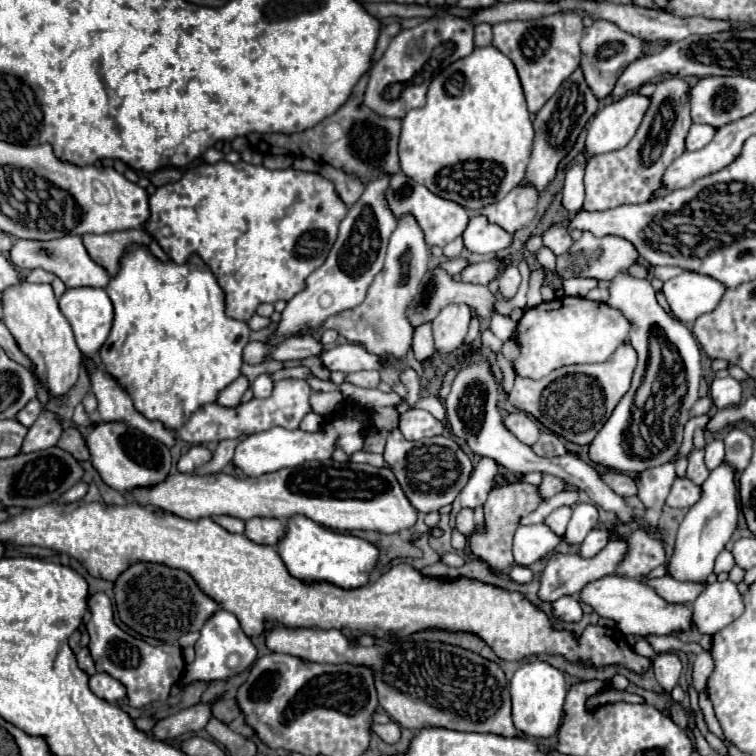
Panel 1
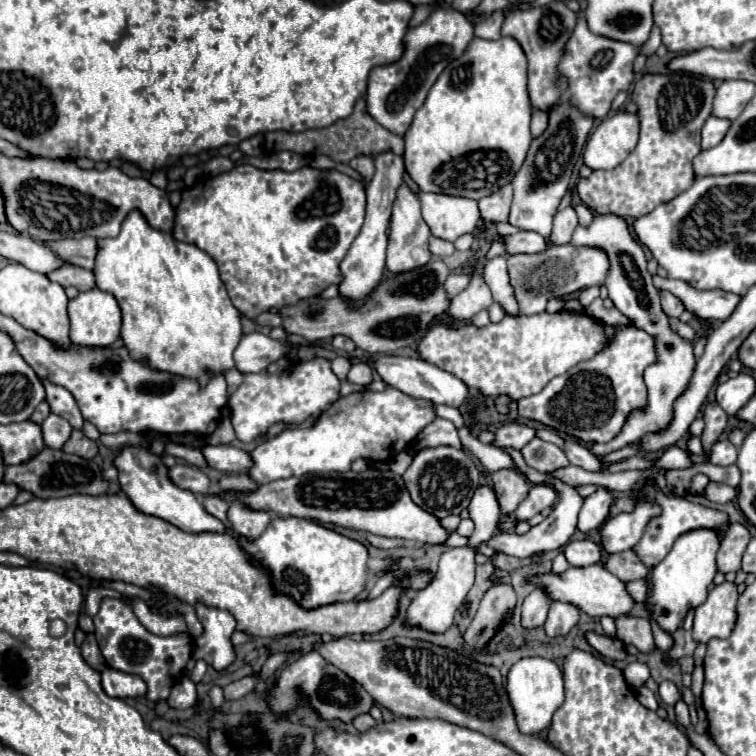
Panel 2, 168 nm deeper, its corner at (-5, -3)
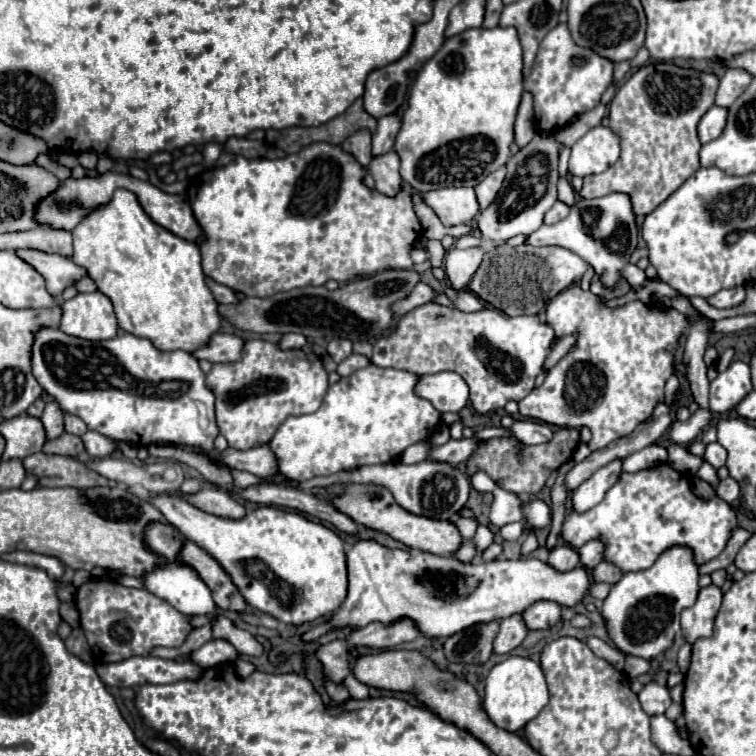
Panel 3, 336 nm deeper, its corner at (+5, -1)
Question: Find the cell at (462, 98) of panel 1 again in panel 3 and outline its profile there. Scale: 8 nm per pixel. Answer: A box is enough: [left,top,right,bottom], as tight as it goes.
[394,27,522,193]

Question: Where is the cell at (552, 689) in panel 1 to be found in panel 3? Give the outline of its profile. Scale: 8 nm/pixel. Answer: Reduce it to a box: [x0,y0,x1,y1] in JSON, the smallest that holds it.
[484,657,550,731]

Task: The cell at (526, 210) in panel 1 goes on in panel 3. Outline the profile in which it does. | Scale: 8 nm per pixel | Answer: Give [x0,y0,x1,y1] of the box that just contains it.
[474,169,506,209]

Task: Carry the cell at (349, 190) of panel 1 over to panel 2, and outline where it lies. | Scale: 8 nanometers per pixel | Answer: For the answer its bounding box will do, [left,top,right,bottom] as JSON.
[350,155,374,185]

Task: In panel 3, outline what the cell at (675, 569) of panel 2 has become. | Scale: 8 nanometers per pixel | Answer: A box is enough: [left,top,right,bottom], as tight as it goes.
[602,545,698,659]

